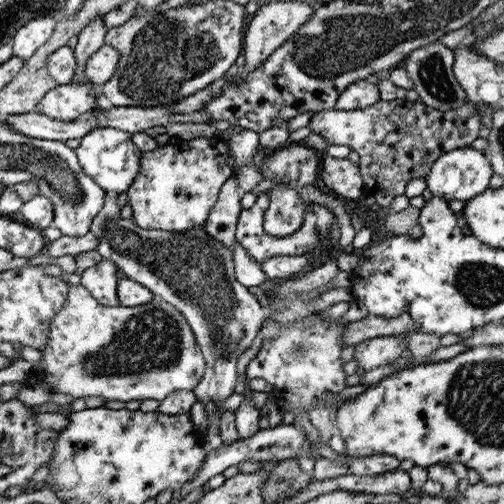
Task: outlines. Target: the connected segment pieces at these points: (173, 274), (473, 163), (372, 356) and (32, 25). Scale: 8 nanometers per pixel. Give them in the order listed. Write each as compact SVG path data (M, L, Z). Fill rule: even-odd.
M105 193L105 202L93 215L93 220L90 220L88 232L98 236L94 250L103 259L113 262L120 276L147 288L155 297L174 306L183 315L204 358L203 376L193 388L192 393L200 402L206 403L212 400L215 407L219 406L233 393L236 382L235 362L239 354L243 354L243 351L251 344L251 340L255 338L255 332L269 312L264 307L263 301L255 298L235 279L232 251L209 236L202 227L183 232L142 229L131 219L119 217L120 208L117 207L115 201L113 194Z
M469 146L440 154L431 163L429 172L424 176L424 182L426 190L429 190L433 197L446 201L468 201L469 198L481 194L488 187L487 183L491 176L492 168L489 166L488 159L481 151L472 149Z
M396 335L367 338L355 345L353 358L358 362L358 368L366 372L397 360L406 347L406 341Z
M45 17L37 18L21 26L11 40L11 55L27 61L33 55L33 52L45 44L53 36L57 19Z

